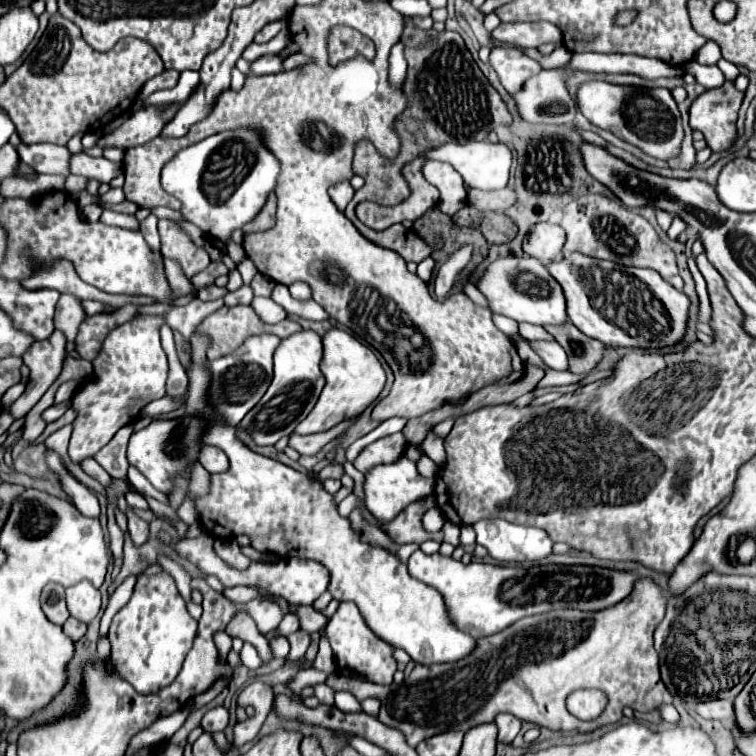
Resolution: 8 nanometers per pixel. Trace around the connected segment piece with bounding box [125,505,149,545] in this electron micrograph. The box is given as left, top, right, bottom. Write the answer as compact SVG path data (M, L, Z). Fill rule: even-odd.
M127 505L127 509L125 509L125 517L127 517L127 529L129 529L129 533L131 533L133 543L135 543L135 545L143 545L143 543L147 541L147 537L149 537L147 523L145 523L141 517L137 517L129 505Z

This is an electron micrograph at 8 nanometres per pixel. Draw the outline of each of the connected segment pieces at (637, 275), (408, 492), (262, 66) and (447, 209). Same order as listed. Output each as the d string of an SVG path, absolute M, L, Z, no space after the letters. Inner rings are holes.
M567 253L563 259L547 263L545 269L565 289L571 323L603 345L661 349L675 345L685 335L689 299L653 269L625 267L581 253Z
M405 455L401 456L399 461L391 463L391 465L375 465L373 469L369 469L365 473L365 481L363 481L363 493L365 493L365 507L379 519L379 521L391 521L393 517L397 517L409 503L417 501L423 495L431 495L433 493L433 485L435 479L423 479L417 469L415 463L409 461Z
M263 55L263 57L255 59L251 65L253 65L253 73L249 73L251 77L283 71L283 67L281 67L281 57L277 57L277 55Z
M425 161L421 167L423 177L433 183L440 192L438 207L443 213L453 215L467 203L467 193L463 189L461 175L441 161Z

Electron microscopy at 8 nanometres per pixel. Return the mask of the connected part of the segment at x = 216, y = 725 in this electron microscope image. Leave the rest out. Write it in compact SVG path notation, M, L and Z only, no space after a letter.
M215 707L215 709L209 709L205 715L203 715L203 721L201 721L201 727L203 731L211 733L211 731L223 731L227 727L227 721L229 721L229 713L225 707Z

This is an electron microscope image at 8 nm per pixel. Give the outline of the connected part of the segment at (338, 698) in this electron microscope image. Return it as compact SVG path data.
M347 691L335 693L335 707L341 709L341 711L345 711L345 713L361 713L363 711L361 705L359 705L359 701L351 693L347 693Z

